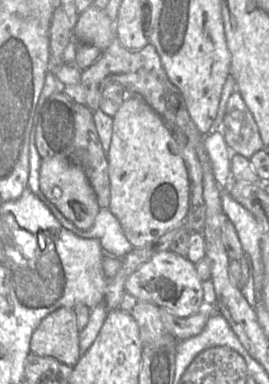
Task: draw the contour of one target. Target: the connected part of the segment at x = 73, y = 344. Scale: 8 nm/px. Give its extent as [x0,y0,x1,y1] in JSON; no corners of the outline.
[30,307,82,367]

